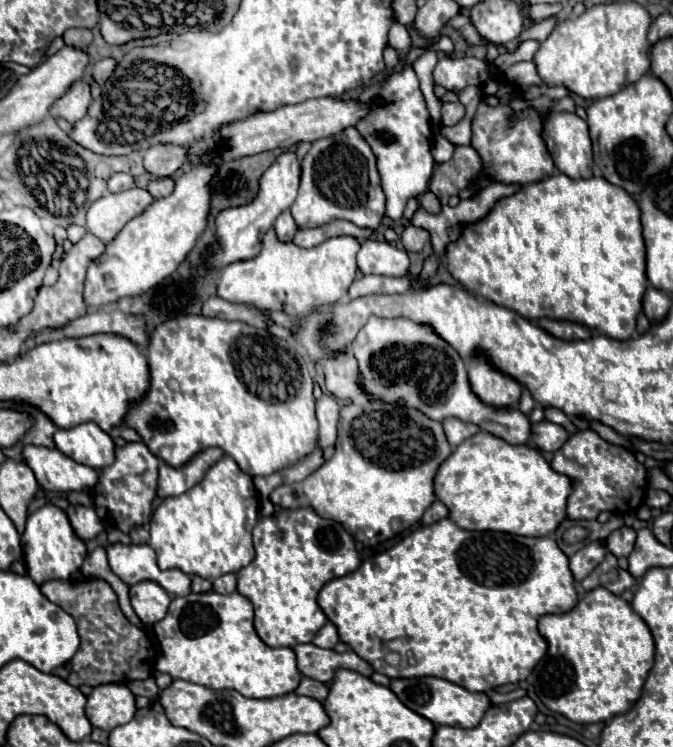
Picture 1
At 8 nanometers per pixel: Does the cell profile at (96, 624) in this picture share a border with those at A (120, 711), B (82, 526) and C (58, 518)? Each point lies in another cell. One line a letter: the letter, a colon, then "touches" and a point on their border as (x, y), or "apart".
A: touches (110, 683)
B: apart
C: touches (54, 579)

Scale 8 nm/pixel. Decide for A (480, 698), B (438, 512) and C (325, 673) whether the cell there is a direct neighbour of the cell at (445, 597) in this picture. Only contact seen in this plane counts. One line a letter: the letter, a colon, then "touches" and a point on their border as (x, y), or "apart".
A: touches (443, 679)
B: touches (434, 521)
C: touches (362, 658)

